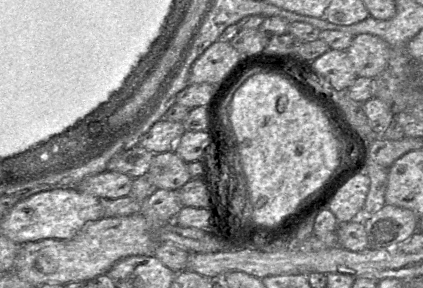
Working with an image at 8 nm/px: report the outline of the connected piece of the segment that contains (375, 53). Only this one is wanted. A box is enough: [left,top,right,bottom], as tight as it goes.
[346,34,392,79]

